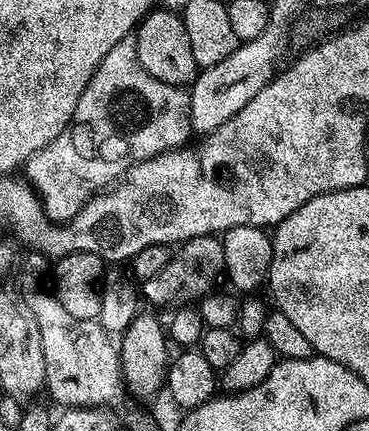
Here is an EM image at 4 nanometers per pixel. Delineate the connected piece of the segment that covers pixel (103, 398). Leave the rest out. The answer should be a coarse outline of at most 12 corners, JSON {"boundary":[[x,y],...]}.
{"boundary":[[27,250],[16,286],[40,329],[45,390],[59,408],[128,399],[119,348],[48,289]]}

